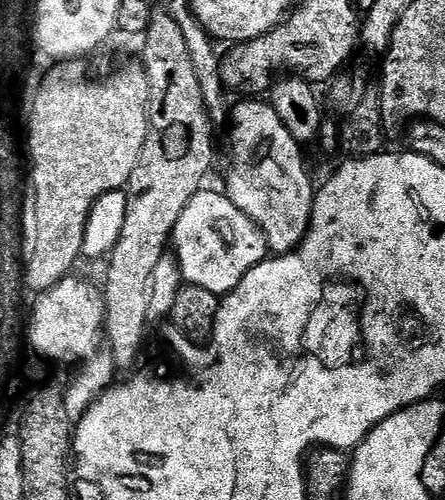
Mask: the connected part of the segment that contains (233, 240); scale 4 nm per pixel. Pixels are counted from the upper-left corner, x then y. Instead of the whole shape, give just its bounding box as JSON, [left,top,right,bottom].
[170,191,269,295]

